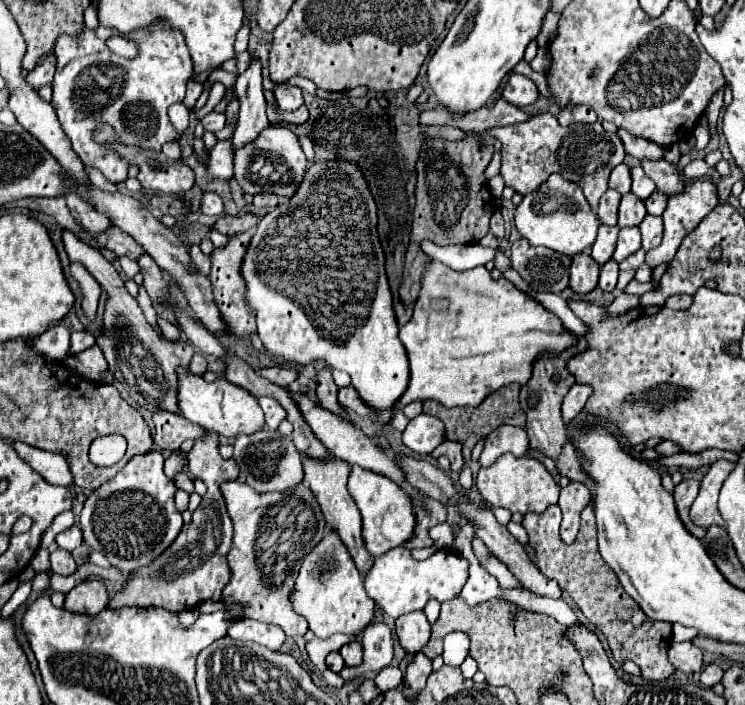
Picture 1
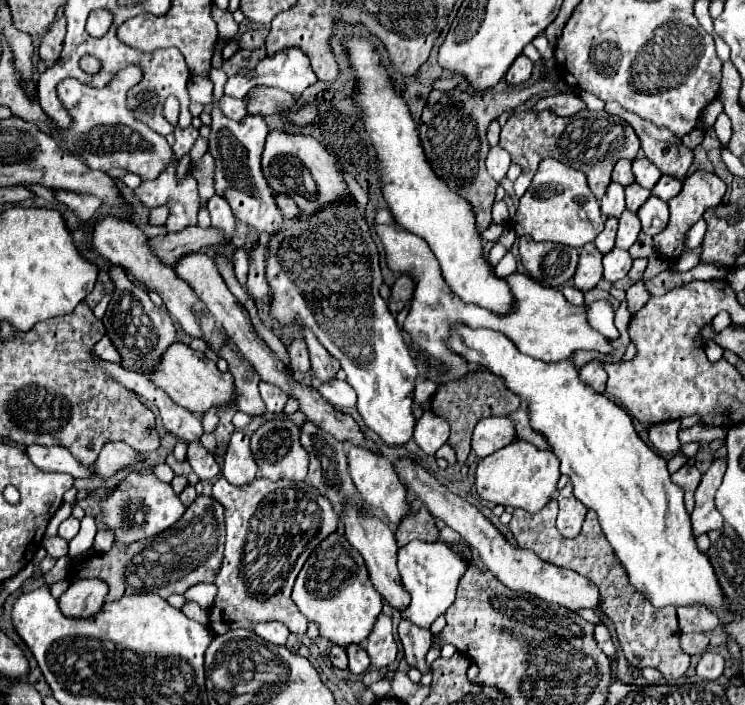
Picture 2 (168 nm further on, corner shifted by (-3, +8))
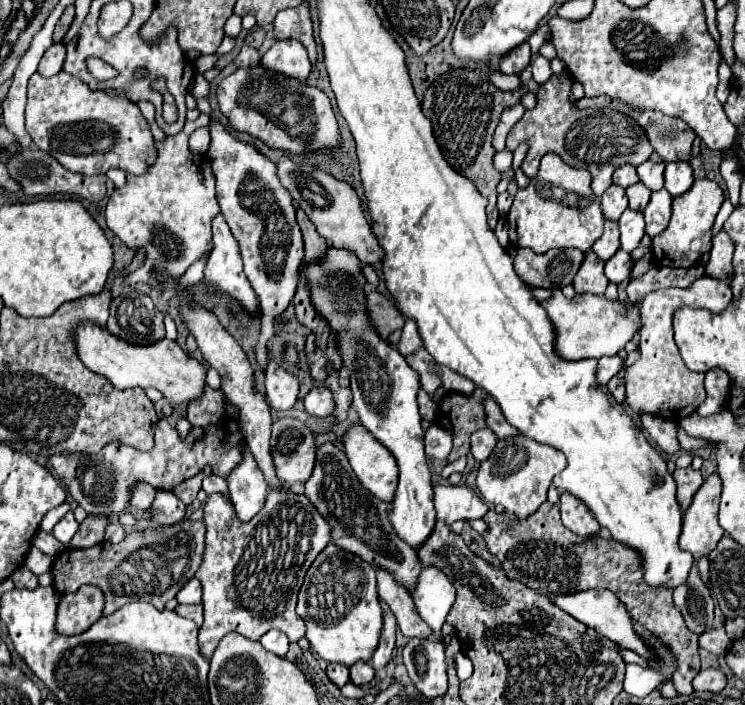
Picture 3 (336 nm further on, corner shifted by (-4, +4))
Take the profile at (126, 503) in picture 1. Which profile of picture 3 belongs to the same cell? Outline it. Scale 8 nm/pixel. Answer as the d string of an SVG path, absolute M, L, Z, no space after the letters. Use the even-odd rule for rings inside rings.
M159 490L157 498L155 498L153 506L151 506L151 512L153 512L155 522L171 526L171 524L177 524L177 522L181 522L185 518L187 506L173 492Z

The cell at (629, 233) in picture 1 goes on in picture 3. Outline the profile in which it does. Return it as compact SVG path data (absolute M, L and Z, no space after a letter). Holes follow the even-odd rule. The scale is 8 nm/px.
M627 208L619 218L619 228L621 228L621 250L625 252L635 250L645 234L643 212Z

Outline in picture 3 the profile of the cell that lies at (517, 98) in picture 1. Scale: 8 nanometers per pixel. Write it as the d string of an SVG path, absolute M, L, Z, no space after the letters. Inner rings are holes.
M523 42L521 46L515 46L513 50L509 50L507 54L501 56L499 68L503 74L517 74L517 72L525 70L525 66L529 64L529 58L531 58L529 44Z

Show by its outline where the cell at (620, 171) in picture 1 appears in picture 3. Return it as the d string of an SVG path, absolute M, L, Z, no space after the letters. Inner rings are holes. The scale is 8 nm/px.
M625 164L625 166L617 168L615 174L613 174L613 184L621 186L621 188L633 186L633 184L637 184L637 182L639 182L637 170L635 170L635 166L631 166L631 164Z

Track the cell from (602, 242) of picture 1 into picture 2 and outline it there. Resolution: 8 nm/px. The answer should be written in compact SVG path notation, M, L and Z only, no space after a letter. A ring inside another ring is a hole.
M606 218L604 222L604 230L596 236L594 244L602 254L608 254L614 248L614 240L616 240L616 228L618 228L618 220L616 218Z

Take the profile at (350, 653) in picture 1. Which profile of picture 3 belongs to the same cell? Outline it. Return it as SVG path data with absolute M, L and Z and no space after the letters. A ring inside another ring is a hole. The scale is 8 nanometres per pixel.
M357 664L357 666L353 666L353 668L349 668L351 670L351 676L349 676L349 682L351 684L355 684L355 686L365 686L365 684L369 684L371 680L373 680L373 676L375 676L375 670L369 666L369 664Z

